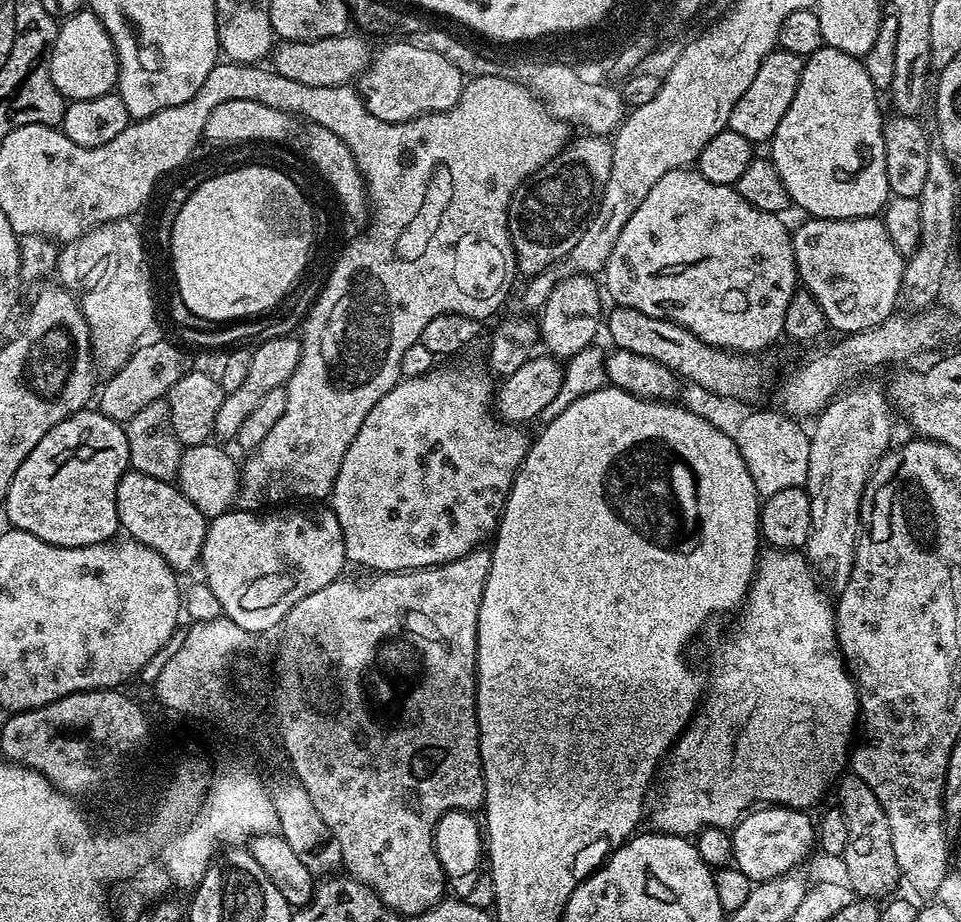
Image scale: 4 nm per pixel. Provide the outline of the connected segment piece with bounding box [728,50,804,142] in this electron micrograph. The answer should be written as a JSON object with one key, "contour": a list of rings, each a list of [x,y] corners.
{"contour":[[[783,50],[771,52],[762,62],[762,66],[758,66],[758,74],[754,78],[754,82],[750,82],[750,86],[746,86],[746,94],[742,94],[742,98],[738,98],[728,119],[728,127],[734,130],[734,134],[742,134],[742,138],[753,142],[771,141],[772,135],[778,130],[778,122],[782,122],[782,114],[786,114],[786,110],[790,110],[790,102],[794,98],[794,90],[798,90],[798,82],[803,69],[804,60],[801,57]]]}

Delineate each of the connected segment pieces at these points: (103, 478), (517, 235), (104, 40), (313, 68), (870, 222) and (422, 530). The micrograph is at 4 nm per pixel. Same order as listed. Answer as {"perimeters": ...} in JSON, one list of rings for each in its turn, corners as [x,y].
{"perimeters":[[[[98,410],[67,416],[26,454],[2,502],[9,525],[54,546],[94,546],[111,541],[120,528],[115,510],[119,479],[130,468],[125,425]]],[[[591,134],[581,135],[581,140],[573,139],[546,166],[542,166],[533,176],[525,178],[516,193],[508,201],[508,233],[512,239],[512,249],[516,255],[516,267],[525,277],[537,276],[560,259],[578,242],[585,226],[592,219],[598,197],[604,184],[610,178],[612,166],[612,140]]],[[[81,10],[59,21],[50,58],[50,78],[68,102],[107,96],[115,89],[118,58],[114,42],[93,12]]],[[[345,34],[315,39],[310,43],[281,41],[270,56],[273,71],[284,78],[305,83],[306,86],[336,86],[355,81],[371,63],[372,50],[361,35]]],[[[874,215],[854,218],[853,220],[817,220],[815,218],[808,218],[805,221],[805,224],[798,225],[792,232],[792,249],[794,250],[794,258],[796,259],[796,275],[799,283],[818,302],[818,306],[822,306],[822,314],[826,314],[829,329],[835,330],[837,328],[837,333],[840,334],[861,332],[867,328],[878,326],[886,317],[893,315],[897,311],[896,299],[899,301],[902,296],[906,260],[894,246],[894,242],[890,242],[890,234],[886,234],[886,226],[883,219],[879,215]]],[[[437,366],[409,380],[401,379],[386,395],[366,414],[358,434],[354,434],[354,442],[346,450],[342,458],[342,466],[338,470],[338,478],[332,487],[330,507],[338,518],[338,526],[342,526],[344,539],[344,554],[349,561],[361,564],[364,568],[372,568],[373,573],[381,572],[412,572],[416,568],[433,568],[446,562],[454,562],[476,548],[481,547],[495,533],[500,525],[500,516],[504,512],[504,503],[512,489],[516,471],[528,453],[530,436],[527,436],[523,427],[506,424],[499,419],[494,411],[494,384],[487,375],[483,376],[476,368],[443,368]]]]}

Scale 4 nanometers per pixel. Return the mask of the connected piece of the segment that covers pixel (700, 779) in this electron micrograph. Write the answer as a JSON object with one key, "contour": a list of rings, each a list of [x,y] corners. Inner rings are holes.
{"contour":[[[772,548],[771,550],[765,551],[763,555],[759,557],[758,563],[756,565],[756,575],[752,578],[752,586],[748,589],[748,599],[742,609],[743,621],[741,633],[740,635],[736,636],[735,641],[731,643],[727,651],[723,652],[723,657],[719,659],[719,665],[717,666],[715,671],[716,684],[713,685],[712,696],[711,698],[706,698],[704,701],[702,701],[702,710],[695,713],[695,715],[692,717],[691,723],[689,723],[687,728],[683,729],[683,732],[680,734],[680,736],[675,739],[673,749],[670,753],[670,759],[667,761],[667,764],[664,768],[664,781],[662,781],[663,776],[662,779],[659,781],[659,784],[661,783],[660,805],[657,806],[656,813],[654,813],[652,816],[653,822],[656,823],[653,825],[655,825],[655,827],[659,829],[659,831],[667,832],[669,836],[686,836],[692,838],[695,837],[697,832],[701,832],[703,828],[726,828],[731,830],[735,828],[737,822],[739,822],[742,817],[747,816],[748,813],[757,806],[779,806],[782,808],[799,808],[801,810],[812,810],[812,807],[814,807],[815,804],[823,798],[824,791],[826,791],[828,787],[829,791],[829,789],[833,787],[834,781],[837,779],[837,777],[839,777],[841,773],[845,771],[846,765],[849,763],[850,760],[850,745],[853,743],[852,731],[854,731],[855,728],[857,731],[858,728],[858,717],[860,714],[860,693],[856,690],[856,682],[852,679],[852,673],[848,671],[845,653],[841,652],[840,644],[836,641],[836,614],[834,611],[833,601],[831,599],[828,601],[827,594],[829,595],[829,593],[825,591],[825,589],[818,583],[818,577],[816,573],[812,571],[812,566],[808,563],[807,555],[805,555],[803,551]]]}

